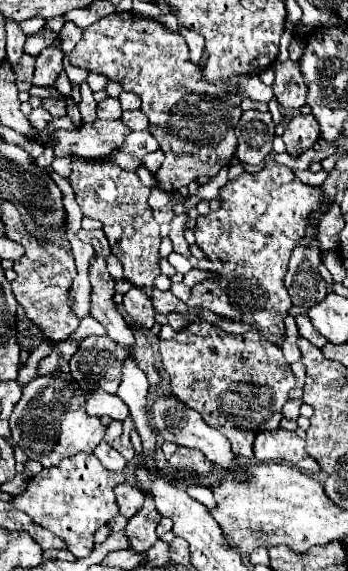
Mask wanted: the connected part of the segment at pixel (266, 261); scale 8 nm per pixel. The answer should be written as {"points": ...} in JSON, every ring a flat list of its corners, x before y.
{"points":[[267,161,265,169,259,173,243,173,233,181,227,181,221,189,219,189,219,201,221,201,221,209,215,213,207,213,201,215,197,219,195,225,195,243,197,247,205,253,205,257,209,259,209,265,199,265,201,271,211,271,217,273,217,279,205,279,201,283,197,283,191,289,191,297,187,301,187,307,201,307,207,309,223,319,231,319,231,321,241,321,241,323,249,323,253,327,259,329,261,335,277,335,283,337,285,335,285,327,283,327,283,319,287,317,289,309,293,307,291,297,283,285,283,277,287,271,287,263,291,257,291,251,299,245,307,245,307,227,309,227,309,217,319,209,324,202,332,202,324,198,320,186,311,186,301,183,295,179,293,171,287,167,281,167,275,161]]}

